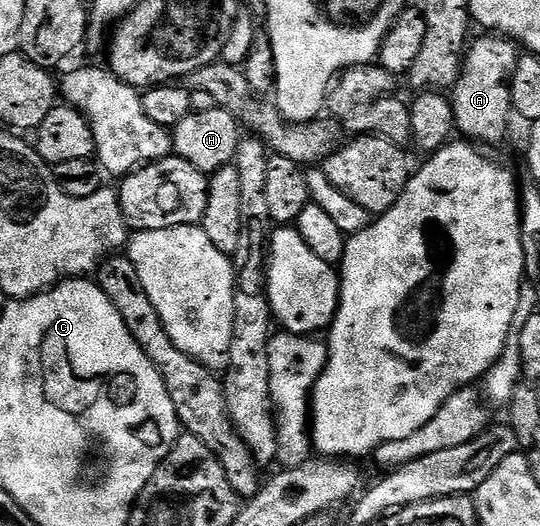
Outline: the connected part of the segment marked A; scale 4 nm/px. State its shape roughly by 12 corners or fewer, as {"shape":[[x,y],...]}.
{"shape":[[472,39],[449,99],[458,135],[499,144],[520,45]]}

